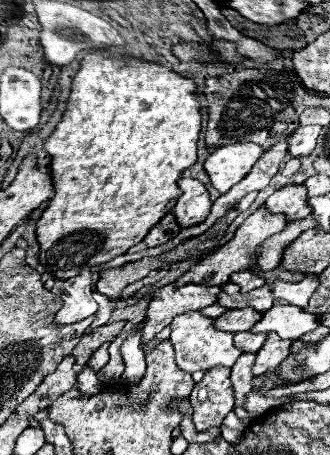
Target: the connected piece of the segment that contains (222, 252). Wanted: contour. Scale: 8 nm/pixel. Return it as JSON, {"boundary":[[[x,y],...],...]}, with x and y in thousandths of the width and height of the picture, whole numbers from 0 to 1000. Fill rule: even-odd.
{"boundary":[[[788,453],[770,470],[758,470],[733,497],[715,505],[709,523],[697,532],[685,532],[673,545],[661,545],[648,558],[636,558],[630,567],[606,571],[600,580],[588,580],[564,602],[552,602],[533,624],[685,624],[697,602],[709,598],[727,598],[727,593],[745,593],[758,589],[758,580],[770,576],[770,567],[788,558],[788,541],[800,536],[800,527],[812,527],[818,519],[855,510],[873,492],[873,479],[867,470],[824,470],[806,462],[806,453]]]}

